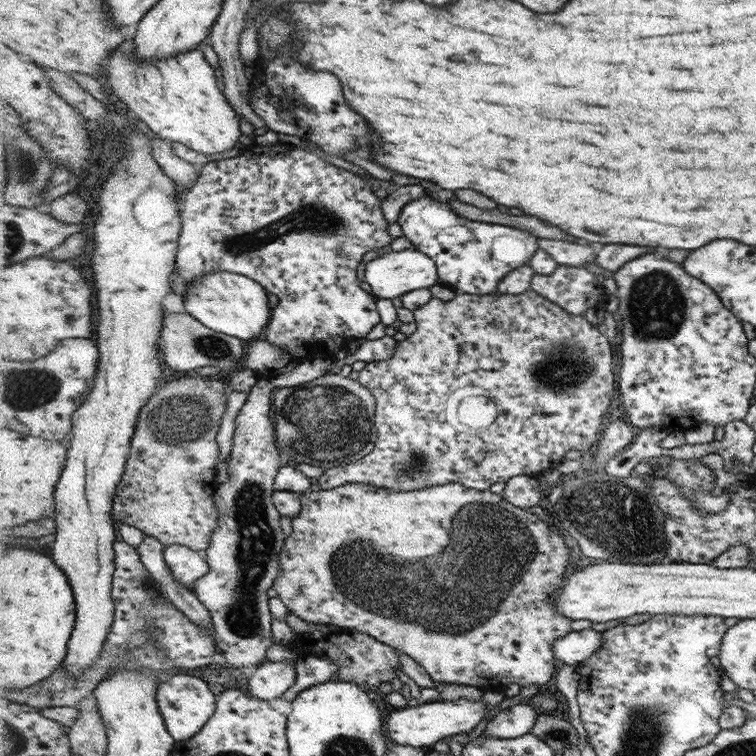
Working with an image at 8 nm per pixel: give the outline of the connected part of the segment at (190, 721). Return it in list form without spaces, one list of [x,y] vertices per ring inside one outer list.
[[[180,674],[176,678],[161,682],[158,698],[170,732],[174,735],[174,738],[182,741],[194,738],[209,724],[210,719],[217,713],[219,696],[212,692],[212,688],[206,680],[196,678],[196,676]]]

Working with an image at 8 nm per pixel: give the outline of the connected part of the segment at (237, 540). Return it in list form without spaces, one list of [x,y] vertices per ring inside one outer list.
[[[314,359],[299,362],[298,367],[288,373],[280,373],[276,377],[260,378],[248,392],[247,400],[237,417],[233,451],[234,458],[230,463],[230,480],[221,483],[217,490],[217,507],[220,510],[220,528],[214,531],[209,550],[206,552],[213,569],[197,582],[196,593],[200,600],[211,610],[217,626],[218,644],[224,652],[226,664],[234,668],[260,666],[266,662],[266,651],[274,644],[271,624],[272,611],[269,609],[268,590],[274,585],[281,568],[280,554],[284,548],[286,535],[282,533],[281,514],[273,502],[272,484],[277,470],[282,468],[283,456],[278,451],[276,424],[273,423],[273,394],[283,387],[298,387],[316,380],[325,374],[338,371],[334,359]]]

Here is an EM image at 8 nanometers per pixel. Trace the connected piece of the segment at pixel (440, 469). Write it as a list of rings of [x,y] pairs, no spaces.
[[[532,289],[518,295],[487,295],[456,292],[452,300],[442,301],[437,298],[429,300],[424,306],[413,311],[418,328],[414,333],[395,346],[394,354],[388,360],[367,362],[367,365],[354,376],[358,383],[369,388],[376,396],[376,428],[378,430],[376,446],[368,456],[356,463],[325,469],[318,478],[317,488],[332,490],[346,484],[371,484],[379,488],[399,490],[420,490],[427,486],[438,486],[449,482],[462,483],[474,490],[486,490],[496,482],[507,482],[518,475],[535,476],[549,468],[557,468],[568,450],[579,450],[585,455],[592,452],[592,444],[596,445],[596,432],[602,426],[602,418],[610,408],[610,398],[614,392],[614,372],[612,372],[612,352],[606,336],[598,328],[594,328],[585,316],[570,314],[566,309],[553,303]]]

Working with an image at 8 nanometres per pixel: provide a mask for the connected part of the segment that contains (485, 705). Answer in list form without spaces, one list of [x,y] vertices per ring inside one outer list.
[[[488,695],[481,699],[471,701],[468,699],[458,699],[457,701],[432,700],[424,702],[414,707],[403,707],[392,711],[388,716],[388,730],[390,738],[394,739],[399,745],[413,747],[432,747],[446,736],[454,734],[466,734],[476,728],[488,716],[488,710],[499,703],[502,695]]]

